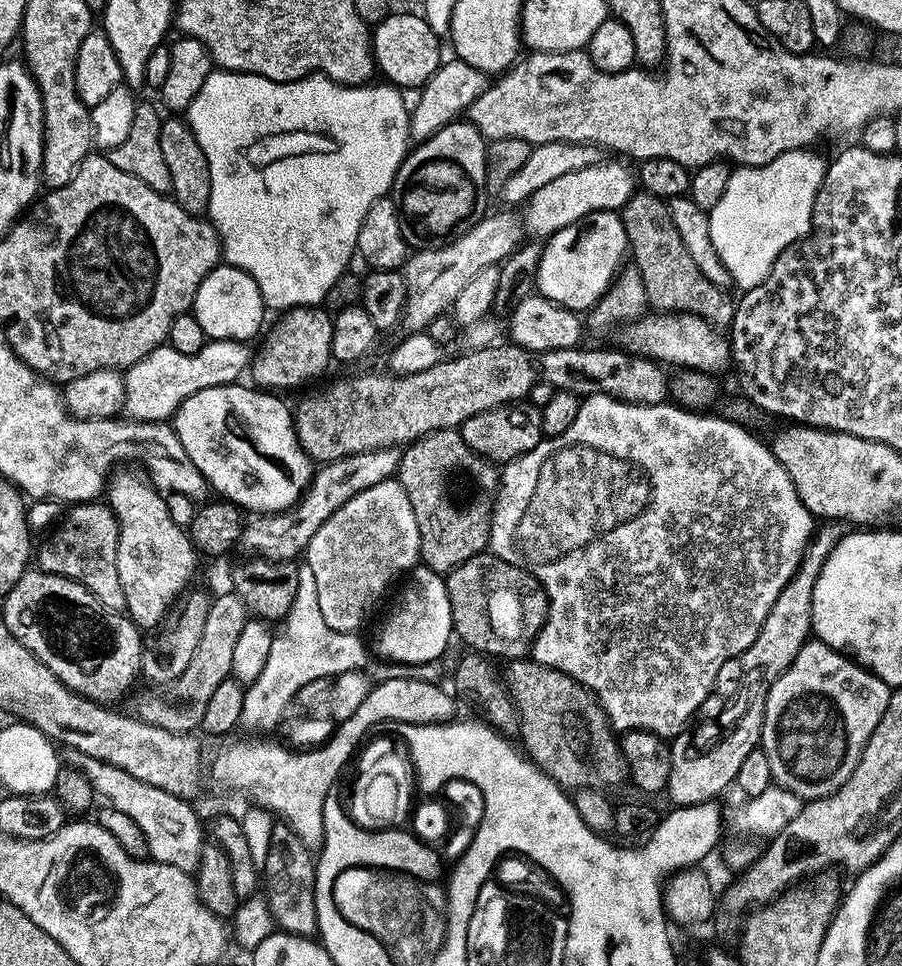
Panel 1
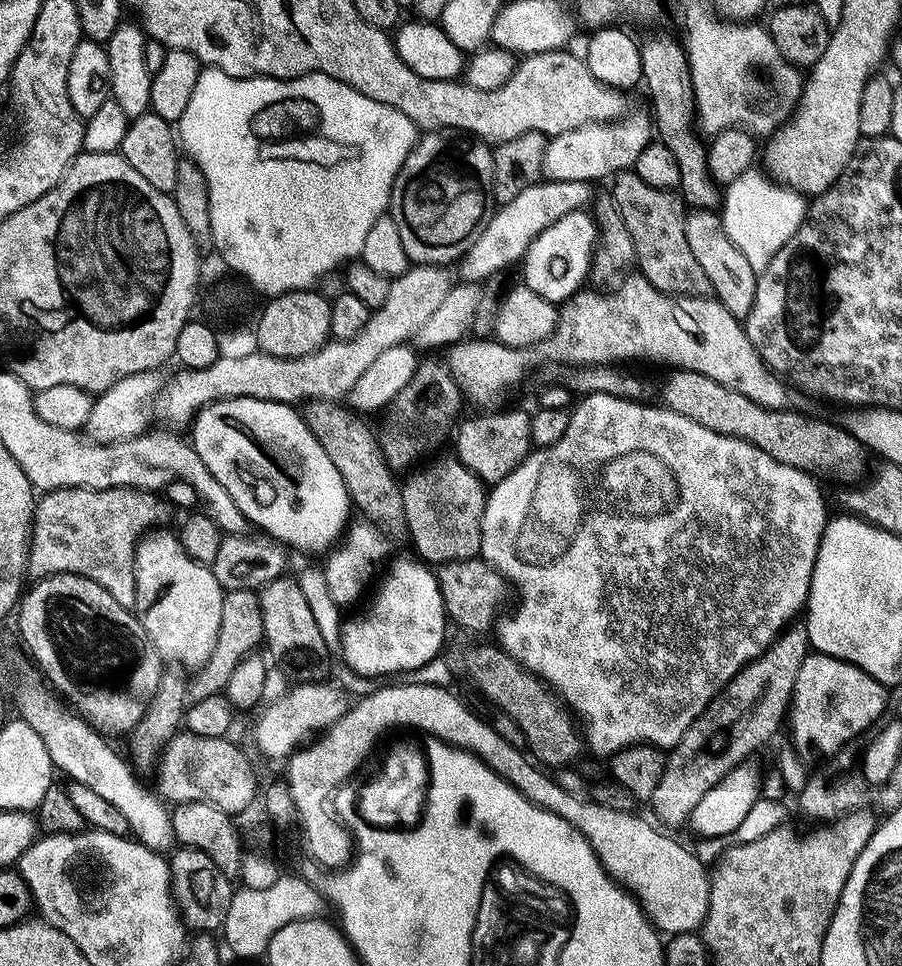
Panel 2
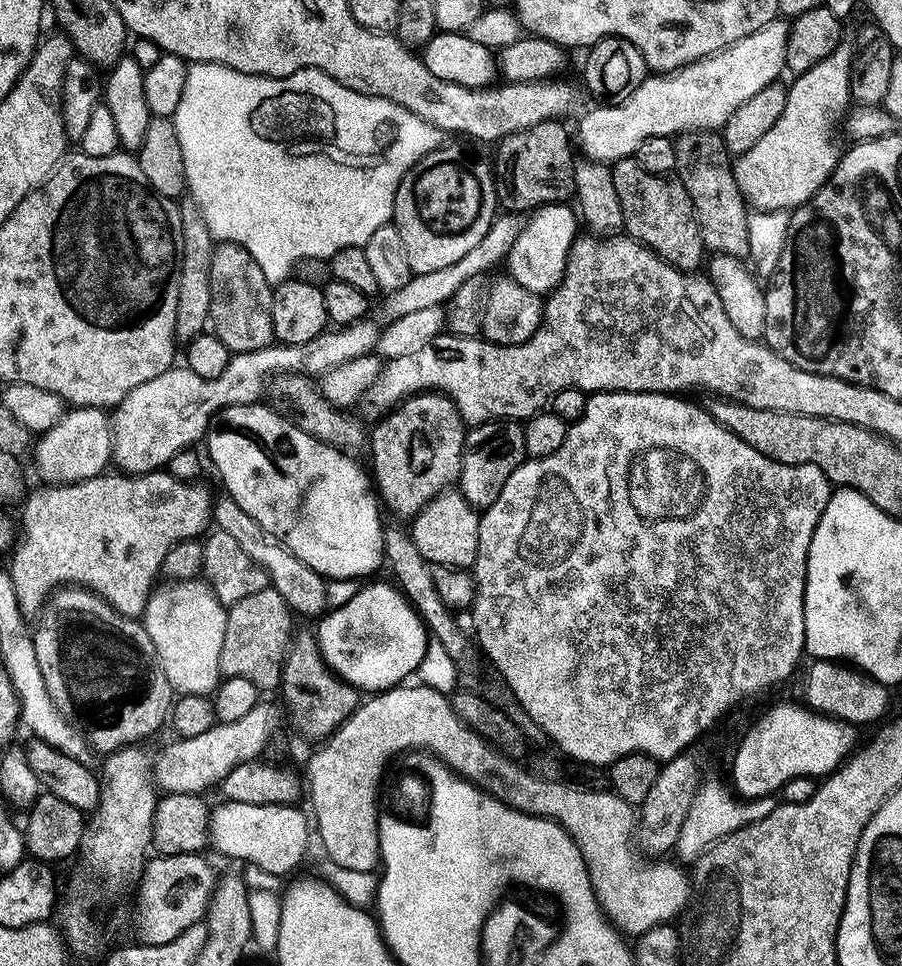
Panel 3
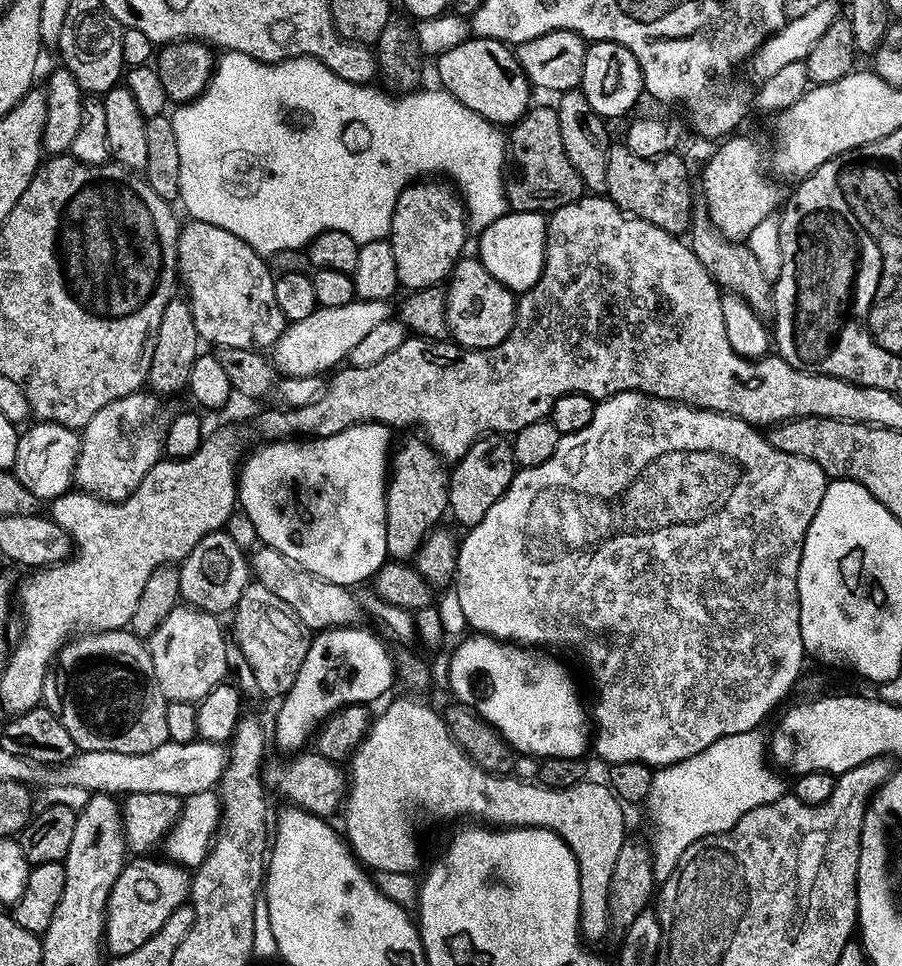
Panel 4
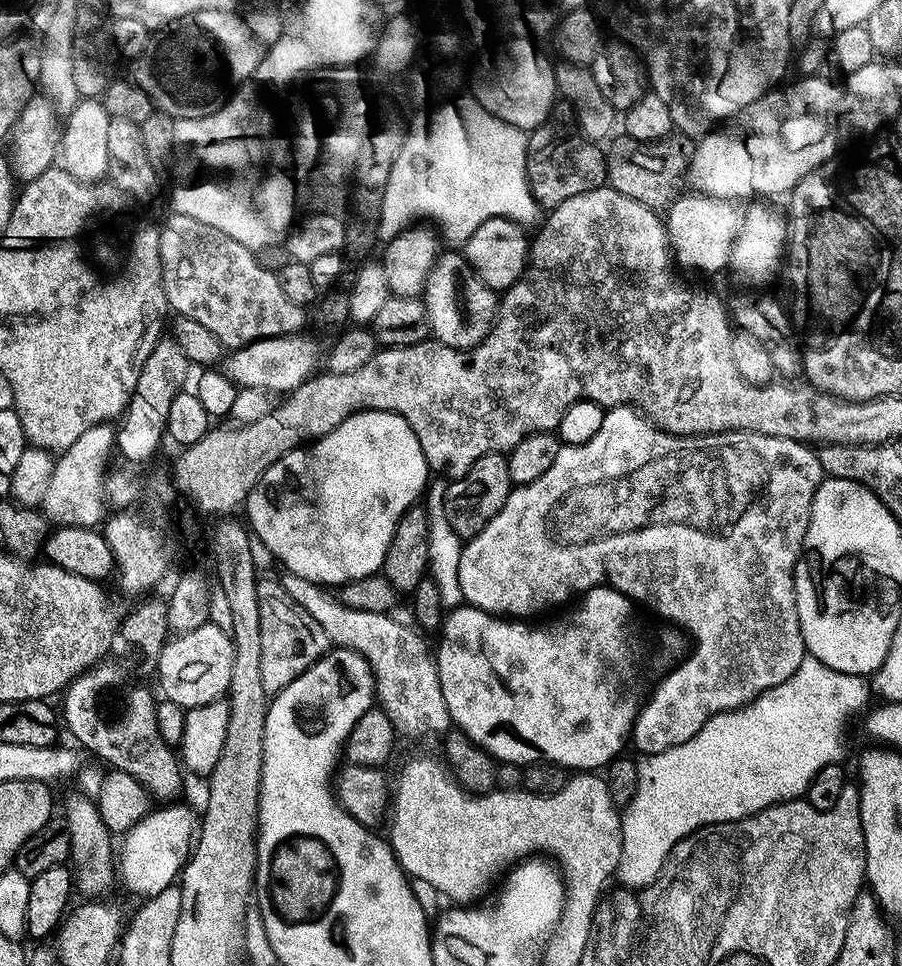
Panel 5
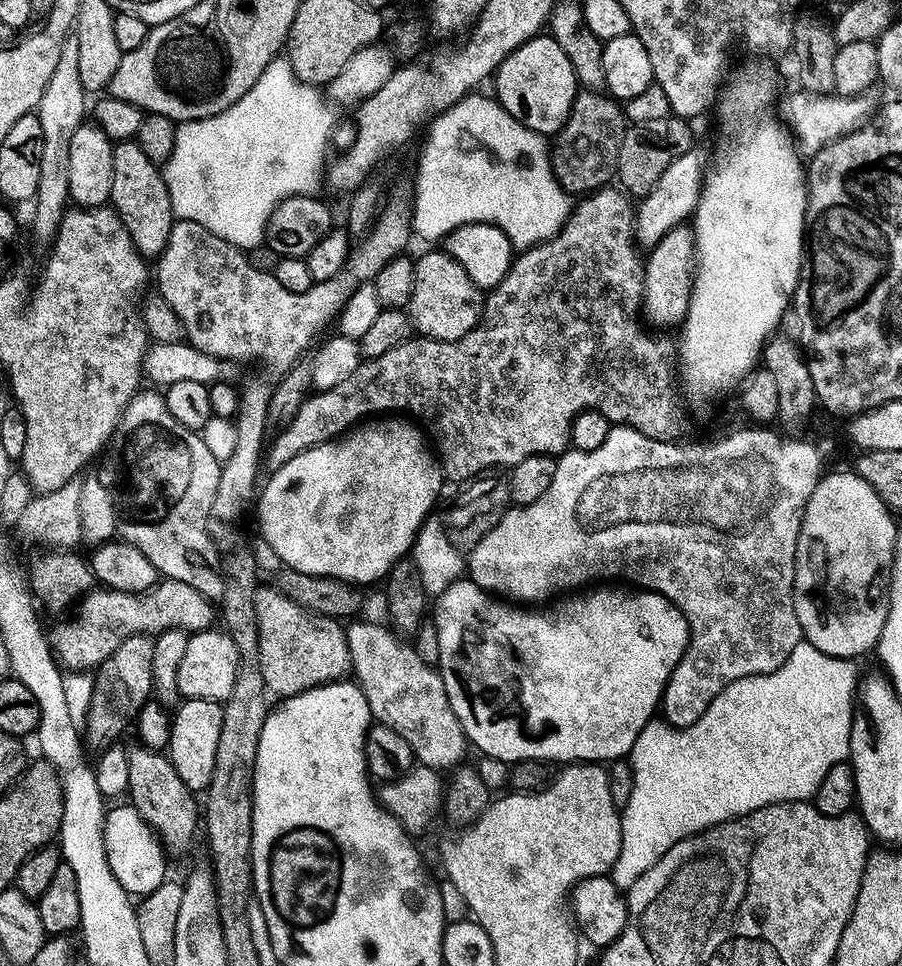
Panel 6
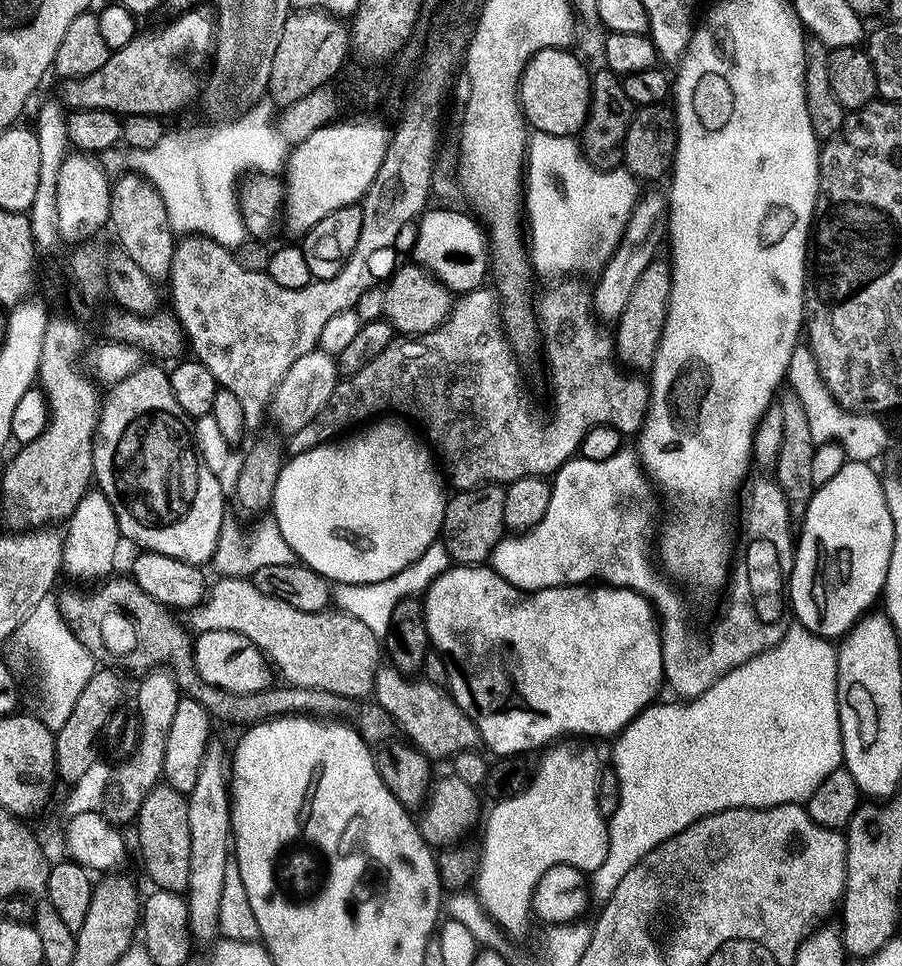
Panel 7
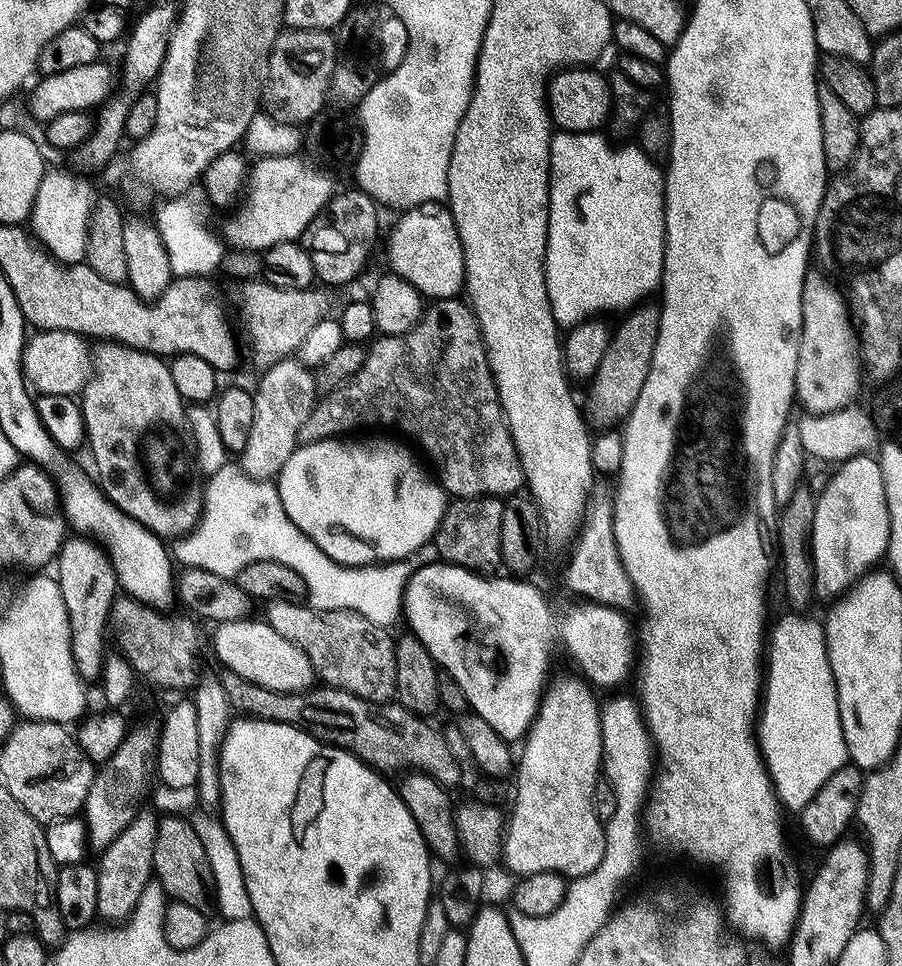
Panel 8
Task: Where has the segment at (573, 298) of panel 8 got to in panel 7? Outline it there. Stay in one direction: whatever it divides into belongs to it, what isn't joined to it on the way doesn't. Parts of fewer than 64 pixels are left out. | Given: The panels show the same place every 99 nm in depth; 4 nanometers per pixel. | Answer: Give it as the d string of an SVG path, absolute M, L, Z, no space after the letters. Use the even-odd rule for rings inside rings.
M533 131L530 139L526 144L526 167L522 172L522 208L528 212L528 224L526 220L526 248L530 253L530 264L533 269L536 268L544 276L556 276L552 278L564 278L569 274L580 274L576 272L592 272L597 271L598 265L603 266L608 263L612 252L619 244L626 222L630 218L630 214L634 210L638 197L641 195L642 188L635 176L623 167L609 168L607 170L599 170L592 167L587 160L584 159L583 153L580 151L579 143L571 136L555 136L554 134L546 134L545 132Z

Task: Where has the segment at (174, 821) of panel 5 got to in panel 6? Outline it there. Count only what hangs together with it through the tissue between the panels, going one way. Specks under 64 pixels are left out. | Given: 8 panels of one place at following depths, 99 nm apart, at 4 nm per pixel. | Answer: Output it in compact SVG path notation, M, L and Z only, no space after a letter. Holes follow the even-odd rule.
M131 804L114 809L111 807L105 813L103 842L107 862L119 884L129 895L148 895L166 880L168 860L163 845Z

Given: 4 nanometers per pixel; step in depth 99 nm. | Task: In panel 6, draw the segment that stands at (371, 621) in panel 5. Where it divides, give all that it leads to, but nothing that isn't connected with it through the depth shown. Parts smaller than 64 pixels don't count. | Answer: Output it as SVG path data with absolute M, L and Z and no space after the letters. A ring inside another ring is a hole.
M363 618L352 623L349 623L346 628L348 649L352 659L351 675L355 683L359 684L362 694L366 694L366 702L372 711L373 721L394 730L394 734L402 734L402 738L406 738L410 746L413 757L423 767L450 770L459 765L465 759L464 751L469 751L470 745L454 710L448 705L439 671L433 665L424 664L422 658L418 658L416 649L411 643L397 636L391 627L384 624L371 624Z

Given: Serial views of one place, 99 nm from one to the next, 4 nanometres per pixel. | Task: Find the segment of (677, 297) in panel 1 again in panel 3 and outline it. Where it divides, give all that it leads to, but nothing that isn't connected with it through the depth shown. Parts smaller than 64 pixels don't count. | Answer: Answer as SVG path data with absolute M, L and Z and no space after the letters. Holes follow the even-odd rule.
M634 158L615 161L611 169L614 191L618 193L618 202L622 206L623 231L640 244L645 244L670 266L695 273L699 269L696 267L705 263L706 249L686 186L671 175L659 176L650 174L650 170L642 170Z

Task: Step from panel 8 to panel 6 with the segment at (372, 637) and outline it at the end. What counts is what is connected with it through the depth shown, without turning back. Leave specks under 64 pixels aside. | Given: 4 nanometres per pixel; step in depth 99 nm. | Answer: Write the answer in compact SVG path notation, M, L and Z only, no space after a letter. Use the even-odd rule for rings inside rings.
M167 578L140 593L117 592L100 586L83 597L82 603L75 609L77 612L73 620L58 625L50 632L50 647L55 659L65 669L95 670L131 636L159 634L170 628L183 628L189 634L211 629L212 608L213 601L194 586ZM259 585L256 590L256 610L259 634L259 656L262 678L266 689L276 698L297 696L319 684L329 684L331 680L343 680L352 671L352 659L348 649L348 634L341 621L331 616L320 616L317 612L306 610L275 586Z

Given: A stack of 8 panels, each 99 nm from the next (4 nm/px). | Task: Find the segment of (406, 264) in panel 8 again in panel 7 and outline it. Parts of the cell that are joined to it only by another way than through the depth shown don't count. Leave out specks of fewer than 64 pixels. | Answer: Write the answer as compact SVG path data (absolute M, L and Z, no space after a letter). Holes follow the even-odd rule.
M436 208L433 212L428 210L419 217L415 225L415 263L431 272L453 294L473 292L485 283L490 272L490 242L485 229L479 228L475 224L477 221L465 212L455 212L452 208Z

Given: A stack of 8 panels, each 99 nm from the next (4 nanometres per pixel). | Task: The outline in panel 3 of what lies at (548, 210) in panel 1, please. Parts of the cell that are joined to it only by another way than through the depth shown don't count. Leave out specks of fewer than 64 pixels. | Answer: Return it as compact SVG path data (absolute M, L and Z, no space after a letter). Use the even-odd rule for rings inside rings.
M497 215L492 221L490 230L486 230L482 242L478 242L478 246L474 246L474 250L470 250L470 254L458 258L458 262L454 262L454 266L446 266L446 270L430 270L430 274L414 274L410 278L410 282L406 282L406 286L402 286L402 290L387 293L383 297L385 317L388 320L397 320L402 318L402 314L414 314L414 310L428 310L445 305L470 278L488 274L488 271L499 260L501 263L507 257L510 246L514 244L514 238L520 233L521 227L522 220L519 215Z

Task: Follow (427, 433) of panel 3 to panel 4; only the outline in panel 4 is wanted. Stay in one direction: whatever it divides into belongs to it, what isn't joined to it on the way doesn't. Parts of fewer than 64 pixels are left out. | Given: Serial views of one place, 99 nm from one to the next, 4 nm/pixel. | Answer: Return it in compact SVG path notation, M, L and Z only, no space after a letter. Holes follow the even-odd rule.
M416 434L405 436L408 437L401 442L400 449L398 444L391 453L386 485L386 550L396 562L411 561L424 539L448 512L450 472L445 461L440 459L427 440Z

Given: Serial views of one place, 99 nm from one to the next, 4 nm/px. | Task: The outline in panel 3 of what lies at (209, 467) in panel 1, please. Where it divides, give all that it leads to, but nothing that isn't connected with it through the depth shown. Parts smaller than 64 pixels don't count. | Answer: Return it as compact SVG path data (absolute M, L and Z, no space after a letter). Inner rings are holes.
M264 402L235 404L217 412L215 421L206 436L207 444L208 456L212 459L212 464L216 467L216 472L220 475L221 482L224 483L223 491L227 495L232 496L234 502L238 502L238 506L242 510L246 510L246 514L250 514L250 518L254 518L254 522L258 522L258 526L262 526L265 532L272 536L277 536L295 556L302 558L302 562L306 562L306 566L313 568L320 577L333 580L355 580L368 575L368 577L371 577L373 575L371 572L379 564L382 564L384 560L384 528L382 523L380 524L381 509L378 505L378 496L370 483L369 473L365 469L363 472L360 469L359 462L352 460L356 458L353 458L349 453L342 452L329 444L323 444L318 438L298 430L298 426L291 424L284 416L278 415L272 407Z

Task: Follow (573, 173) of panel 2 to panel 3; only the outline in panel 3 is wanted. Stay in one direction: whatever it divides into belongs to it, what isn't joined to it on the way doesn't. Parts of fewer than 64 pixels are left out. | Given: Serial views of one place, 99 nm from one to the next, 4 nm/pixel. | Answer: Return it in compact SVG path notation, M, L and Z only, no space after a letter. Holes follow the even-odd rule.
M777 18L766 22L754 34L746 34L738 42L710 54L706 58L687 64L685 68L677 68L676 71L667 74L649 74L644 81L630 94L630 98L623 100L621 104L601 103L600 108L592 108L580 120L580 129L574 132L574 136L580 139L580 148L585 152L587 159L592 162L615 162L635 157L638 145L646 142L646 138L655 136L675 137L682 132L694 132L697 130L723 129L730 114L738 106L749 102L750 98L760 90L781 79L780 71L786 68L786 46L788 45L789 21Z

